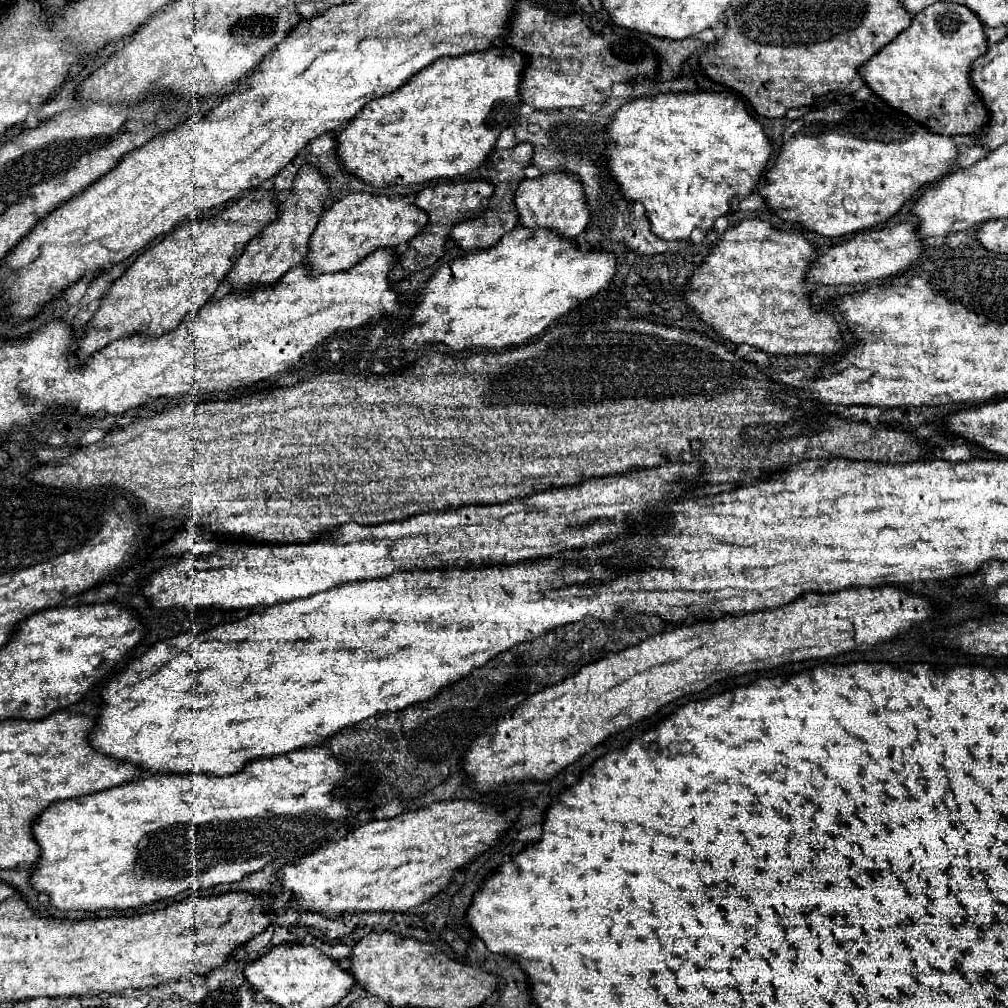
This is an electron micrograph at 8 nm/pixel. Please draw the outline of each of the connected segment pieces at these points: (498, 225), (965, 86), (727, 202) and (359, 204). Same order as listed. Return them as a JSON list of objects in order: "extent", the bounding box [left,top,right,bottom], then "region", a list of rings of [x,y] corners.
[{"extent":[453,143,533,251],"region":[[[519,143],[513,149],[495,149],[489,155],[489,161],[487,161],[489,177],[487,179],[495,185],[495,193],[489,201],[487,211],[481,217],[471,219],[471,221],[463,221],[463,223],[453,227],[453,239],[457,241],[457,245],[461,245],[461,249],[467,249],[467,251],[489,249],[489,247],[497,245],[499,239],[507,231],[515,229],[515,225],[519,221],[519,215],[517,215],[517,209],[515,209],[515,189],[521,183],[523,171],[531,163],[531,159],[533,159],[533,145],[531,143]]]},{"extent":[861,3,989,133],"region":[[[935,3],[917,13],[911,27],[871,57],[861,73],[877,97],[935,133],[981,133],[989,123],[989,111],[975,93],[969,71],[987,47],[985,23],[969,7]]]},{"extent":[607,91,773,241],"region":[[[693,91],[693,93],[659,93],[655,97],[649,99],[637,99],[633,103],[623,105],[617,115],[613,117],[611,125],[607,127],[609,139],[607,139],[607,159],[609,159],[609,169],[611,175],[615,177],[615,181],[619,181],[623,195],[631,201],[641,201],[647,209],[647,217],[651,221],[651,231],[667,241],[677,241],[677,239],[689,239],[691,231],[695,227],[699,227],[703,233],[709,233],[715,225],[715,219],[721,215],[729,215],[731,209],[731,199],[733,197],[747,197],[749,193],[753,193],[753,187],[761,181],[767,163],[771,159],[773,153],[773,143],[771,139],[765,135],[763,125],[749,113],[745,101],[731,91],[723,91],[723,93],[707,93],[707,91]]]},{"extent":[307,191,427,273],"region":[[[367,191],[349,193],[343,199],[339,199],[337,203],[333,203],[333,207],[329,207],[323,213],[323,217],[321,217],[311,241],[309,241],[307,263],[311,265],[311,273],[343,271],[343,269],[349,269],[355,263],[359,263],[365,255],[369,255],[375,249],[397,247],[399,243],[411,241],[425,225],[427,225],[427,213],[423,209],[419,209],[417,205],[409,203],[403,195],[371,195]]]}]

